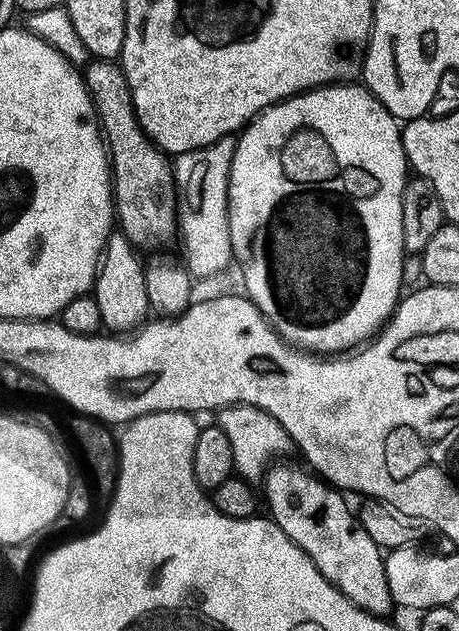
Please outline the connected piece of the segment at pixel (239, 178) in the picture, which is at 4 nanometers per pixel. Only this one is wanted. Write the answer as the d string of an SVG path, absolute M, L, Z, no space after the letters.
M331 84L328 86L320 86L317 90L308 90L301 94L294 95L293 98L287 98L278 102L274 106L262 111L255 116L254 119L237 135L234 144L234 159L230 161L230 187L228 188L228 208L230 209L230 239L232 240L232 248L234 249L233 257L236 259L236 266L242 269L242 282L246 285L244 289L245 297L257 299L259 303L265 304L268 309L265 311L266 319L272 324L272 328L278 333L291 330L294 335L289 335L288 341L291 346L296 346L300 350L307 352L317 352L322 356L334 356L339 352L350 352L355 348L361 347L363 344L369 343L371 339L377 335L390 320L390 315L394 313L395 306L400 301L402 290L402 257L407 257L407 251L404 244L404 228L402 227L402 218L404 215L404 195L406 190L406 174L408 175L408 163L406 161L406 153L402 147L402 132L400 129L399 119L393 118L390 113L380 104L380 100L376 100L374 95L366 89L365 85L357 84Z

